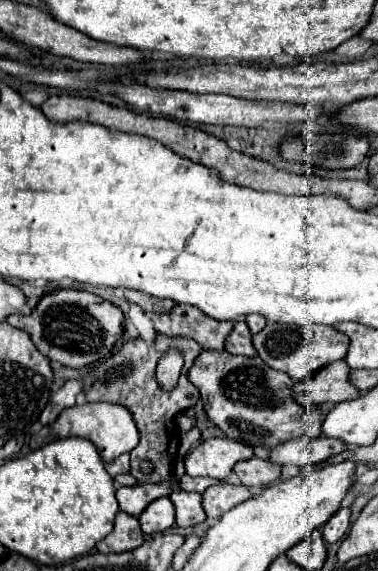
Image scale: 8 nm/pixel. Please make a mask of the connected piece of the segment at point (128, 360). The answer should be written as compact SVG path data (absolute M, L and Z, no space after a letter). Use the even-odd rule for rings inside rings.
M159 335L157 341L153 345L147 345L143 339L135 339L135 341L125 341L123 347L107 357L105 361L99 361L93 369L95 375L95 383L93 389L85 391L85 399L87 401L105 401L105 403L117 403L127 407L133 417L135 423L139 427L140 441L139 445L131 451L131 475L139 481L139 483L157 483L163 479L169 479L171 469L173 469L173 461L179 449L179 429L175 425L175 415L179 411L185 411L189 407L193 407L199 399L199 391L197 387L187 379L187 371L191 369L191 365L195 363L195 359L201 353L201 345L197 345L197 341L187 337L165 337ZM169 349L177 349L183 353L185 357L185 365L179 377L179 383L175 389L171 391L163 391L155 379L155 369L159 359L169 351ZM143 461L151 461L153 471L151 473L143 473L141 471L141 463Z

